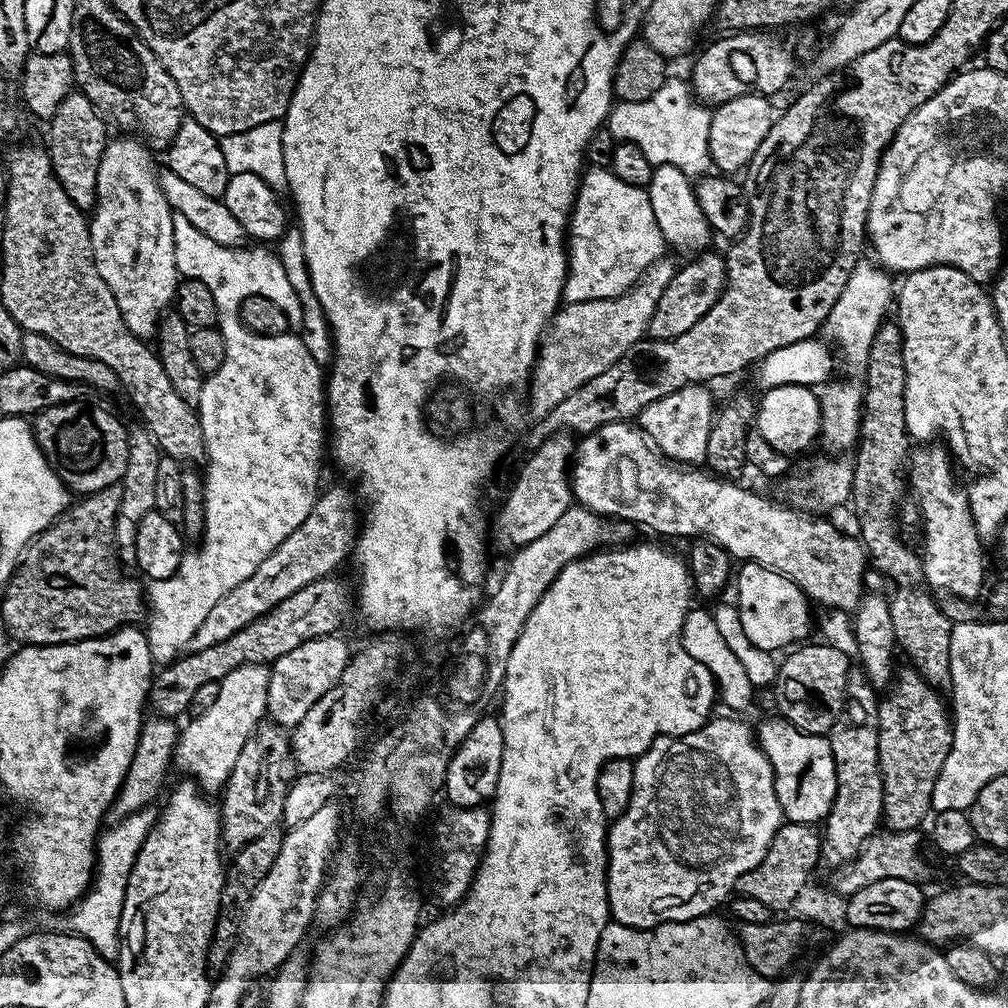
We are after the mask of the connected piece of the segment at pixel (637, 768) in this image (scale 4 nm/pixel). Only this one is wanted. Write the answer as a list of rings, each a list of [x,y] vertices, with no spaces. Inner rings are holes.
[[[717,718],[709,719],[708,723],[704,724],[698,730],[687,732],[685,736],[659,736],[656,741],[650,745],[643,754],[635,757],[632,769],[634,770],[634,786],[630,794],[630,802],[626,806],[626,810],[618,817],[617,820],[611,821],[606,828],[606,843],[608,846],[608,911],[611,919],[617,924],[626,926],[627,928],[656,928],[659,924],[677,924],[683,920],[693,920],[699,916],[706,916],[717,911],[716,907],[720,903],[727,901],[733,895],[738,878],[742,878],[742,874],[746,874],[750,870],[754,870],[758,866],[758,862],[762,862],[762,858],[766,854],[766,850],[770,846],[770,842],[774,838],[774,834],[779,830],[782,823],[782,813],[780,811],[780,803],[778,796],[774,790],[774,774],[770,762],[766,758],[764,751],[760,749],[757,737],[740,721],[740,718],[732,718],[736,720],[716,720]]]

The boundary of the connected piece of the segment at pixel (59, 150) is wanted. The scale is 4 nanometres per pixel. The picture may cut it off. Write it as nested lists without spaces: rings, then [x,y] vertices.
[[[73,90],[62,102],[62,106],[58,106],[47,128],[46,151],[52,159],[52,169],[62,190],[66,190],[70,202],[74,202],[74,206],[78,206],[81,210],[95,208],[98,166],[102,160],[104,145],[110,139],[104,117],[92,105],[90,98],[86,98],[79,90]]]

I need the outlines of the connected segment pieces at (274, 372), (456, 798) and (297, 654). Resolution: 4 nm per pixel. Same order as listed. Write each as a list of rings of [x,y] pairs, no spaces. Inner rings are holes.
[[[173,215],[172,221],[174,222],[174,258],[176,259],[177,273],[181,277],[203,282],[210,290],[210,294],[214,294],[214,302],[218,302],[218,310],[221,317],[223,317],[219,321],[218,327],[220,333],[226,338],[226,362],[222,362],[222,366],[218,366],[218,370],[211,373],[204,380],[198,405],[198,415],[202,426],[202,434],[204,435],[206,465],[208,464],[208,469],[203,469],[202,472],[204,482],[204,535],[202,543],[199,545],[201,548],[197,552],[192,552],[192,550],[185,551],[182,562],[173,576],[165,580],[151,581],[146,588],[146,604],[150,609],[150,615],[147,617],[147,620],[149,620],[148,628],[146,627],[146,635],[152,662],[156,666],[167,666],[177,659],[187,649],[190,638],[194,638],[194,630],[198,630],[198,626],[202,626],[202,618],[206,618],[206,614],[210,614],[210,609],[223,596],[230,594],[230,590],[234,590],[234,586],[238,586],[238,582],[246,582],[246,578],[250,578],[250,574],[254,574],[254,570],[258,570],[258,566],[262,566],[262,562],[266,562],[268,555],[279,544],[286,542],[286,538],[290,538],[290,534],[294,534],[294,530],[298,530],[298,526],[302,526],[302,522],[306,522],[306,514],[310,514],[310,510],[316,504],[318,495],[316,483],[320,480],[320,455],[323,452],[325,455],[326,452],[326,380],[322,375],[322,365],[314,362],[314,358],[310,358],[310,350],[306,350],[306,346],[302,346],[299,335],[259,336],[251,332],[237,315],[240,307],[244,305],[244,301],[252,296],[261,296],[266,299],[269,296],[276,296],[276,301],[274,302],[276,305],[284,304],[285,314],[296,312],[298,294],[294,294],[294,286],[290,286],[289,280],[286,279],[286,270],[282,270],[282,262],[279,255],[275,251],[267,252],[264,249],[267,247],[264,246],[252,246],[256,248],[248,248],[249,246],[241,246],[239,248],[220,246],[218,242],[214,242],[211,238],[206,238],[206,234],[202,234],[202,230],[194,230],[194,226],[190,226],[190,222],[186,222],[186,218]]]
[[[481,715],[466,738],[456,746],[456,751],[448,760],[444,775],[443,795],[448,795],[447,803],[453,808],[479,808],[487,805],[498,790],[498,774],[502,774],[502,726],[495,715]]]
[[[333,634],[314,638],[310,642],[302,642],[290,654],[282,654],[282,658],[270,665],[270,686],[268,687],[268,711],[267,719],[271,723],[279,724],[285,730],[296,727],[298,722],[342,678],[342,670],[346,670],[350,659],[348,644],[343,640],[343,635]]]

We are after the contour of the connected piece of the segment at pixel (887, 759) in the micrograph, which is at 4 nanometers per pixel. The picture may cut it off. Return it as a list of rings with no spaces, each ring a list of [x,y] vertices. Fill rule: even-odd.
[[[911,666],[895,673],[890,687],[883,693],[876,709],[876,726],[878,728],[878,766],[882,774],[884,791],[883,823],[893,832],[911,832],[919,829],[924,819],[929,819],[932,812],[932,795],[934,782],[942,774],[942,762],[950,754],[952,745],[952,720],[949,709],[937,689],[931,688]]]

